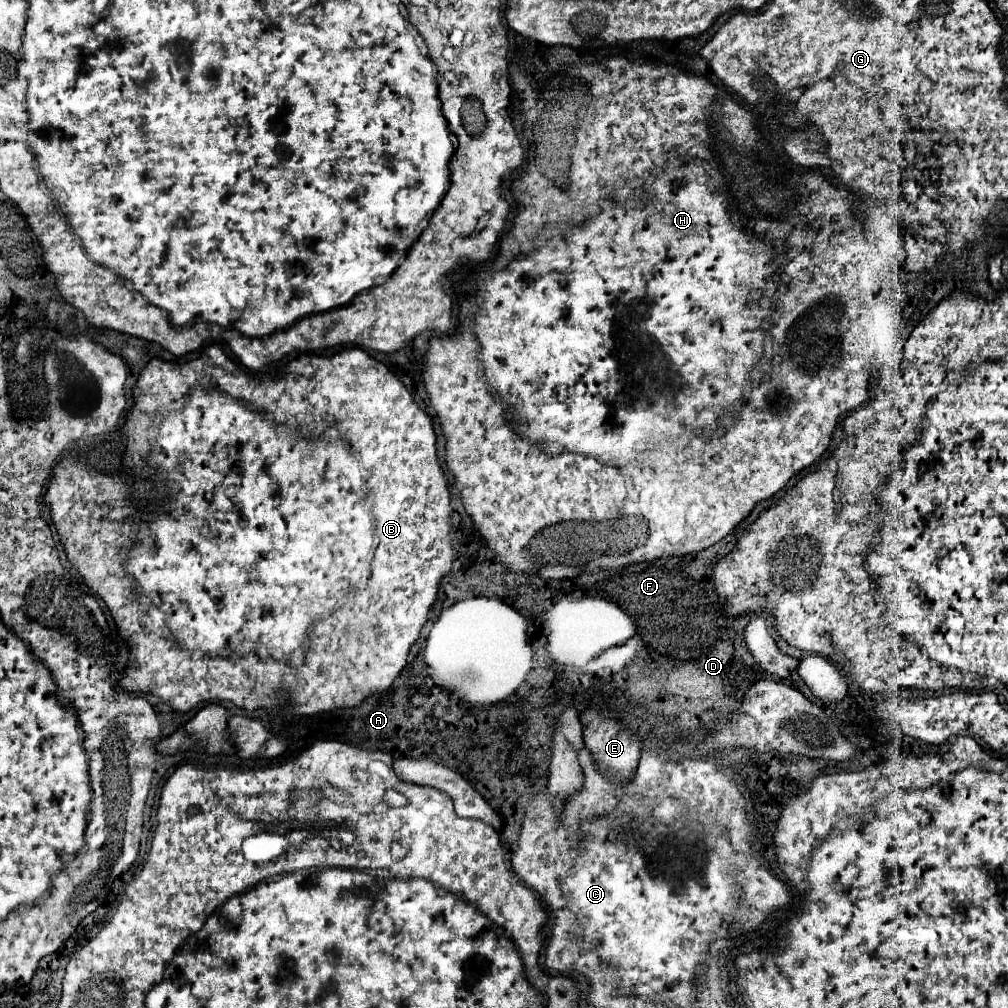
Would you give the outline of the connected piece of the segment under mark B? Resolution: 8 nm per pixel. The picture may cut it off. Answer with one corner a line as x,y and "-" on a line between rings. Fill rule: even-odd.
214,343
214,344
212,344
212,346
207,346
207,347
206,347
206,349
204,349
204,351
202,351
202,354
201,354
201,355
200,355
200,357
198,357
198,358
197,358
197,359
194,359
194,361
190,361
190,363
179,363
179,362
177,362
177,361
176,361
176,362
175,362
175,361
162,361
162,359
152,359
152,361
149,361
149,362
148,362
148,365
146,365
146,367
144,367
144,369
142,369
142,373
140,373
140,377
138,377
138,381
136,381
136,385
134,385
134,401
136,401
136,403
134,403
134,407
132,407
132,411
130,411
130,415
128,415
128,423
126,423
126,425
123,425
123,426
122,426
122,427
121,427
121,434
122,434
122,437
123,437
123,448
122,448
122,453
124,453
124,454
121,454
121,456
120,456
120,457
121,457
121,459
120,459
120,464
119,464
119,469
118,469
118,470
119,470
119,471
118,471
118,474
113,474
113,473
117,473
117,472
112,472
112,471
105,471
105,470
102,470
102,469
99,469
99,468
96,468
96,467
94,467
94,466
92,466
92,465
90,465
90,464
89,464
89,463
88,463
88,461
87,461
87,458
88,458
88,457
87,457
87,456
88,456
88,454
89,454
89,453
90,453
90,452
91,452
91,451
92,451
92,450
93,450
93,448
92,448
92,447
91,447
91,446
86,446
86,447
83,447
83,448
80,448
80,449
75,449
75,450
72,450
72,451
70,451
70,452
69,452
69,453
68,453
68,454
66,454
66,457
64,457
64,459
61,459
61,460
60,460
60,462
59,462
59,463
58,463
58,464
57,464
57,465
56,465
56,467
54,467
54,479
52,479
52,483
50,483
50,487
48,487
48,493
46,493
46,505
48,505
48,507
50,507
50,509
52,509
52,521
54,521
54,525
56,525
56,531
58,531
58,535
60,535
60,543
62,543
62,545
64,545
64,551
66,551
66,557
68,557
68,561
70,561
70,563
72,563
72,565
74,565
74,567
76,567
76,569
78,569
78,573
80,573
80,575
82,575
82,577
84,577
84,583
86,583
86,585
88,585
88,587
90,587
90,589
94,589
94,593
96,593
96,595
98,595
98,597
102,597
102,601
104,601
104,603
106,603
106,607
108,607
108,609
110,609
110,613
112,613
112,617
114,617
114,621
116,621
116,627
118,627
118,633
120,633
120,637
124,637
124,639
126,639
126,641
128,641
128,643
130,643
130,663
128,663
128,667
126,667
126,671
124,671
124,673
122,673
122,677
120,677
120,681
118,681
118,683
120,683
120,687
122,687
122,689
124,689
124,691
142,691
142,693
152,693
152,695
158,695
158,697
160,697
160,699
162,699
162,701
166,701
166,703
168,703
168,705
170,705
170,707
172,707
172,709
174,709
174,711
180,711
180,713
186,713
186,711
190,711
190,709
192,709
192,707
194,707
194,705
198,705
198,703
200,703
200,701
234,701
234,703
236,703
236,705
238,705
238,707
244,707
244,709
248,709
248,711
254,711
254,709
258,709
258,707
264,707
264,709
268,709
268,711
270,711
270,713
276,713
276,707
278,707
278,705
282,705
282,703
284,703
284,699
286,699
286,695
288,695
288,697
292,697
292,711
290,711
290,713
288,713
288,719
292,719
292,717
300,717
300,715
314,715
314,713
320,713
320,711
332,711
332,709
340,709
340,707
356,707
356,705
360,705
360,703
362,703
362,701
364,701
364,699
366,699
366,697
368,697
368,695
372,695
372,693
378,693
378,691
386,691
386,689
388,689
388,687
390,687
390,685
392,685
392,681
394,681
394,679
396,679
396,677
398,677
398,675
400,675
400,671
402,671
402,669
404,669
404,665
406,665
406,657
408,657
408,649
410,649
410,645
412,645
412,643
414,643
414,641
416,641
416,639
418,639
418,633
420,633
420,629
422,629
422,625
424,625
424,623
426,623
426,619
428,619
428,611
430,611
430,607
432,607
432,605
434,605
434,601
436,601
436,591
438,591
438,587
440,587
440,581
442,581
442,577
444,577
444,575
448,575
448,571
450,571
450,567
452,567
452,543
450,543
450,513
452,513
452,509
450,509
450,493
448,493
448,483
446,483
446,477
444,477
444,471
442,471
442,469
440,469
440,465
438,465
438,459
436,459
436,435
434,435
434,429
432,429
432,419
430,419
430,417
428,417
428,415
426,415
426,413
424,413
424,411
422,411
422,409
418,409
418,405
416,405
416,403
414,403
414,401
412,401
412,395
410,395
410,393
408,393
408,391
406,391
406,387
404,387
404,385
402,385
402,383
400,383
400,381
398,381
398,377
396,377
396,375
394,375
394,373
392,373
392,371
390,371
390,369
388,369
388,367
386,367
386,365
382,365
382,363
380,363
380,361
376,361
376,359
372,359
372,357
370,357
370,355
368,355
368,353
366,353
366,351
362,351
362,349
358,349
358,347
352,347
352,349
342,349
342,351
338,351
338,353
334,353
334,355
330,355
330,357
318,357
318,355
298,355
298,357
296,357
296,359
292,359
292,361
290,361
290,363
288,363
288,365
286,365
286,369
282,369
282,373
280,373
280,377
278,377
278,379
272,379
272,377
264,377
264,379
258,379
258,377
254,377
254,375
252,375
252,373
248,373
248,370
247,370
247,369
246,369
246,368
245,368
245,367
242,367
242,365
241,365
241,368
240,368
240,365
239,365
239,364
238,364
238,363
237,363
237,362
236,362
236,361
234,361
234,360
232,360
232,358
231,358
231,357
228,357
228,355
226,355
226,351
224,351
224,347
222,347
222,345
220,345
220,343
-
326,429
328,429
328,437
326,437
326,439
316,439
316,437
322,437
322,435
324,435
324,431
326,431
-
135,477
137,477
137,479
138,479
138,480
139,480
139,481
142,481
142,482
145,482
145,484
146,484
146,486
145,486
145,495
143,495
143,496
142,496
142,497
137,497
137,500
141,500
141,501
147,501
147,500
146,500
146,499
145,499
145,498
147,498
147,495
148,495
148,497
149,497
149,499
148,499
148,501
147,501
147,502
141,502
141,505
140,505
140,503
138,503
138,504
137,504
137,503
136,503
136,502
134,502
134,500
132,500
132,498
131,498
131,494
132,494
132,492
133,492
133,485
134,485
134,484
135,484
135,483
136,483
136,480
135,480

